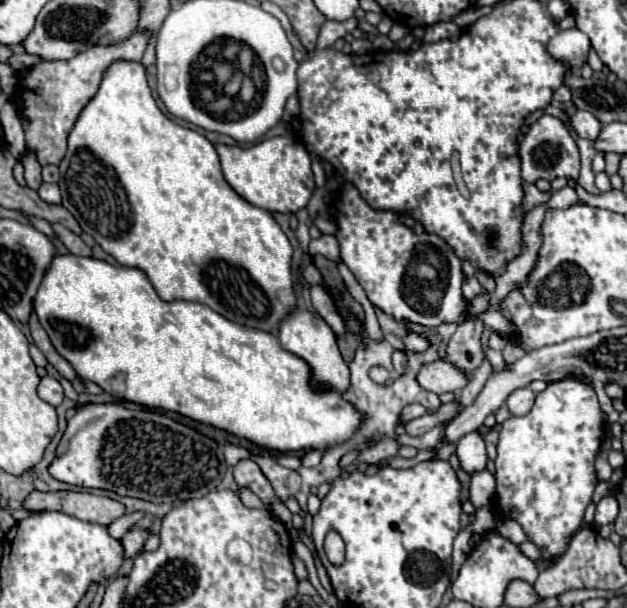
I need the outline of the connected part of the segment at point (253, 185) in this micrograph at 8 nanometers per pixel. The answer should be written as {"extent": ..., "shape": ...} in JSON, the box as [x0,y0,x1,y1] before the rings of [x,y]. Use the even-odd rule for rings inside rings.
{"extent":[216,136,314,214],"shape":[[[276,136],[262,140],[250,148],[216,144],[216,150],[222,156],[220,162],[226,182],[246,202],[280,214],[296,214],[298,210],[308,206],[314,190],[314,178],[310,168],[310,156],[298,138]]]}

